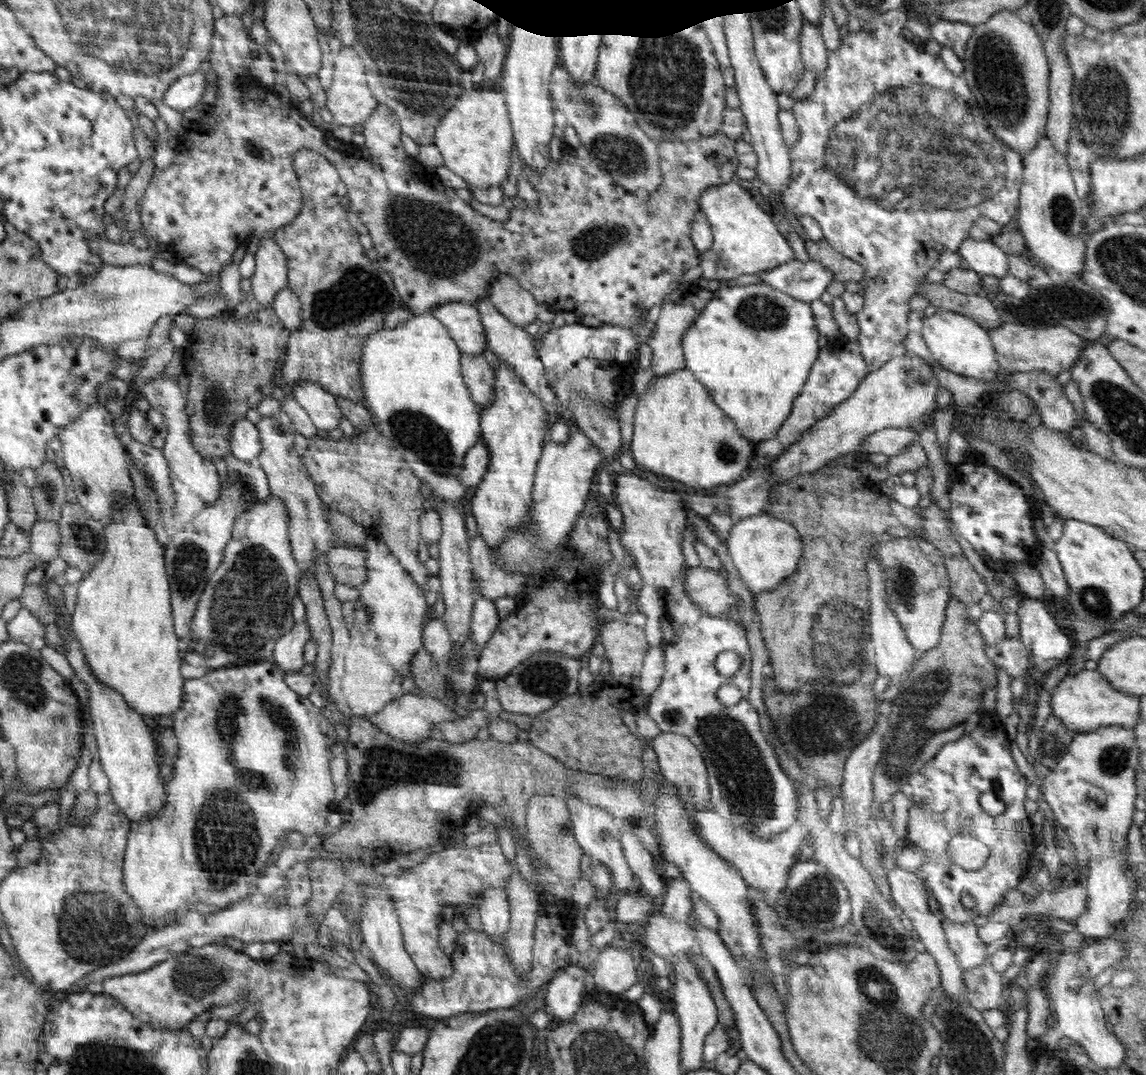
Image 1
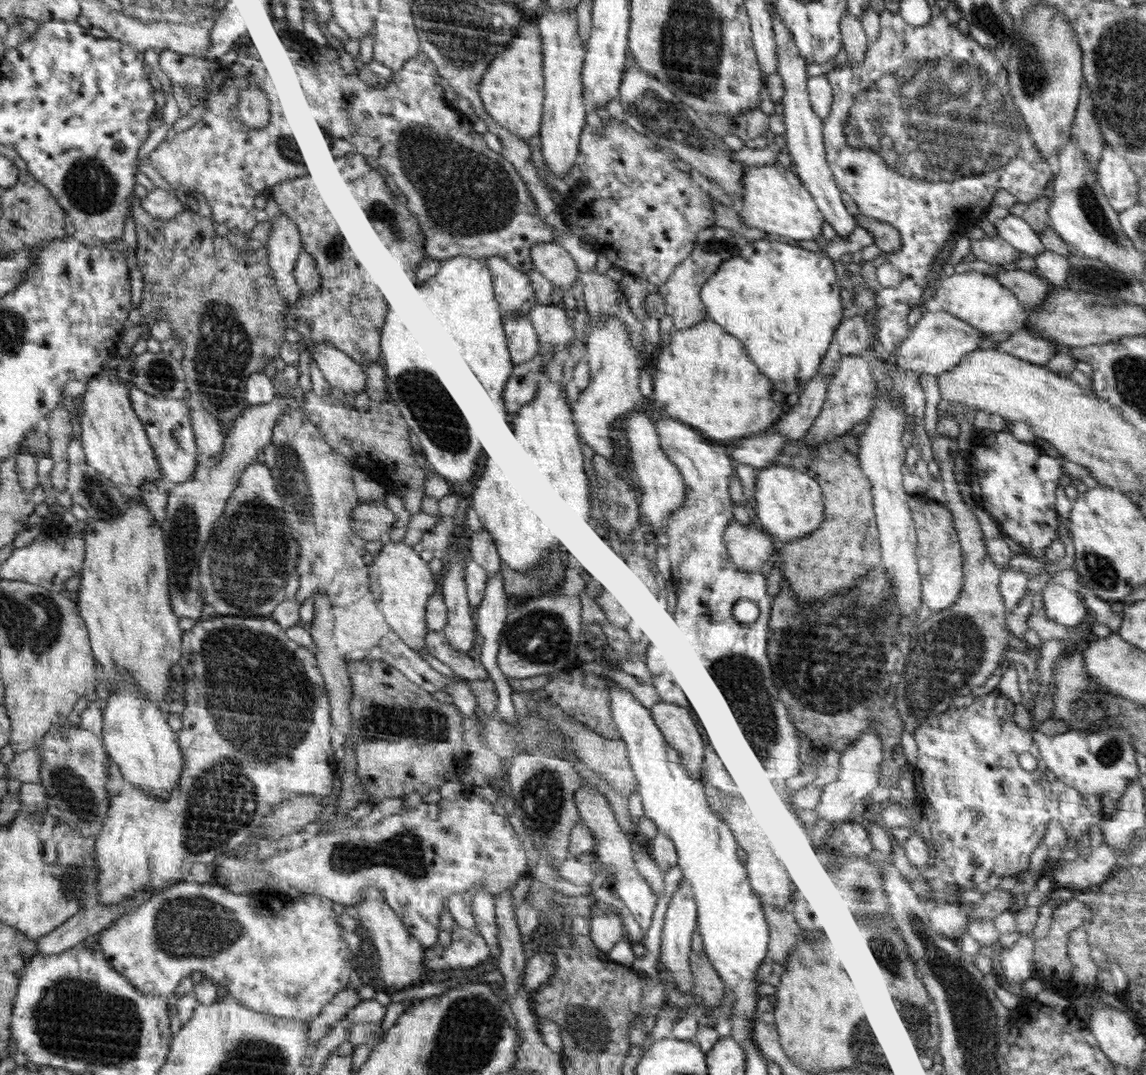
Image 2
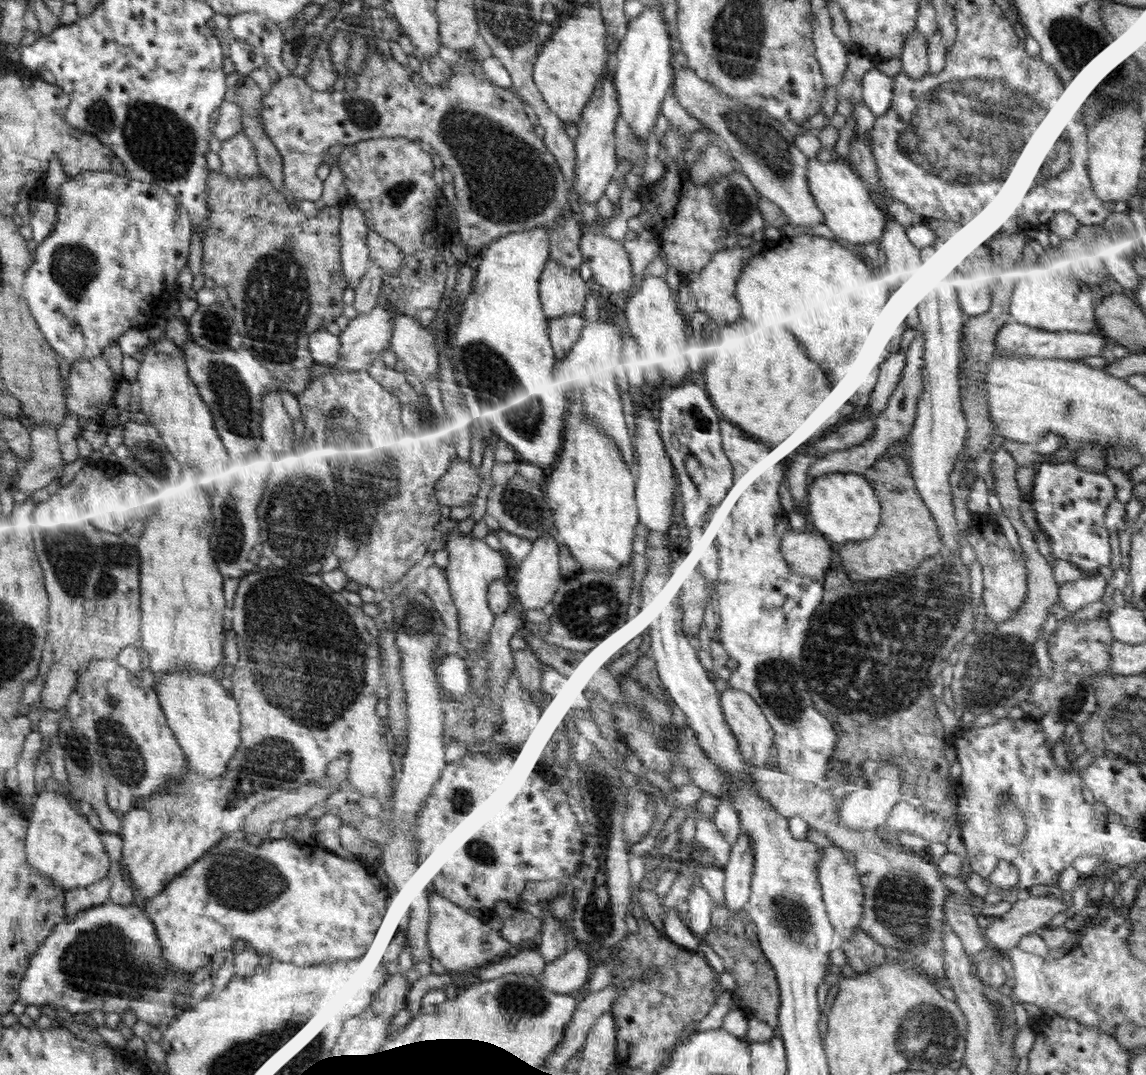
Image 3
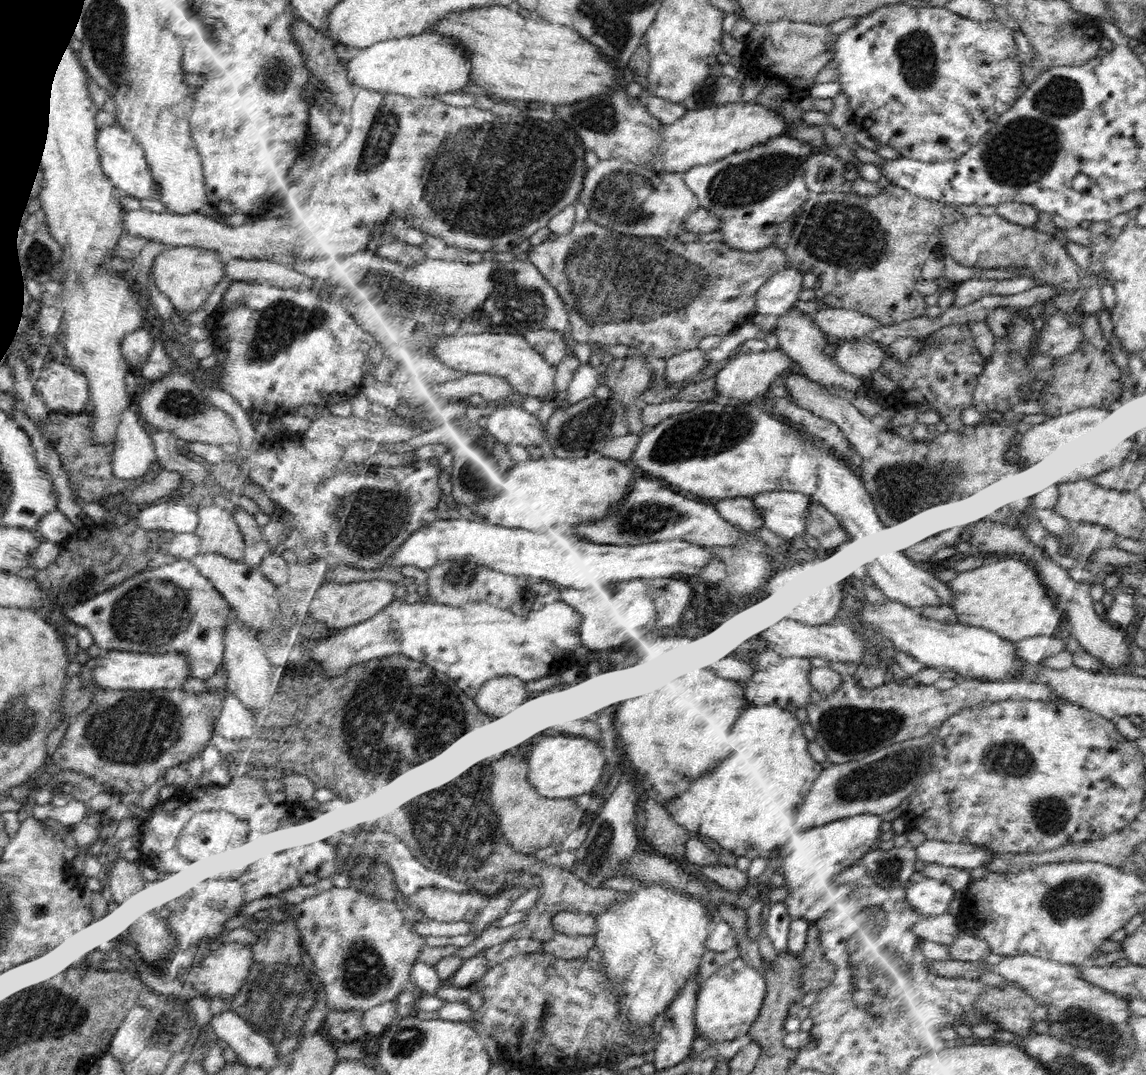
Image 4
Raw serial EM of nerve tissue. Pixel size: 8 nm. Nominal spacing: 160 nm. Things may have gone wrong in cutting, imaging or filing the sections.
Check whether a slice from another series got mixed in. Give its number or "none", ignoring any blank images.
none

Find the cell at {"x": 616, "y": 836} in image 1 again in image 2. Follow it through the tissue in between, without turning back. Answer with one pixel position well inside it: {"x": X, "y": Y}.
{"x": 612, "y": 847}

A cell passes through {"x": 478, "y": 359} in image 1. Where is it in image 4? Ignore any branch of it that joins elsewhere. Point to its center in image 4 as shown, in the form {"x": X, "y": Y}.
{"x": 740, "y": 513}

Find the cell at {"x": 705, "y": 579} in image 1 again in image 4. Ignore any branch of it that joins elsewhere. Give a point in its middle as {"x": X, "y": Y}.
{"x": 503, "y": 697}

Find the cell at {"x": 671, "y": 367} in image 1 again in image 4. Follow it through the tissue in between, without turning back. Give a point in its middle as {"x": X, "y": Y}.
{"x": 784, "y": 684}

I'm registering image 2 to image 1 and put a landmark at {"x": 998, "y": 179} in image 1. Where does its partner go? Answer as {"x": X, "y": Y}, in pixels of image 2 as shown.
{"x": 1023, "y": 148}

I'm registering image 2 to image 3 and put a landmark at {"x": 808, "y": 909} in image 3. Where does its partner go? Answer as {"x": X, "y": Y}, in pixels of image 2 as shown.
{"x": 751, "y": 918}

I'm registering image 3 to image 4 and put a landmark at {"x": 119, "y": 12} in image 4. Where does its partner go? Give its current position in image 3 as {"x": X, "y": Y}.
{"x": 209, "y": 1061}

